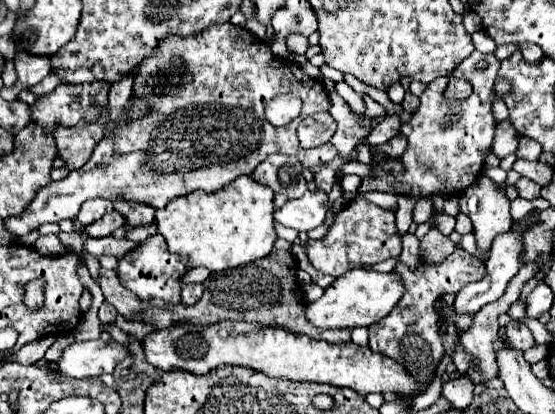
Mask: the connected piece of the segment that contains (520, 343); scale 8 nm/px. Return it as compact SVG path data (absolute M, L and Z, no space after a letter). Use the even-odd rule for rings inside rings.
M508 321L504 327L504 337L508 341L508 347L512 347L516 351L526 351L526 349L534 347L534 337L532 337L530 329L520 321Z

